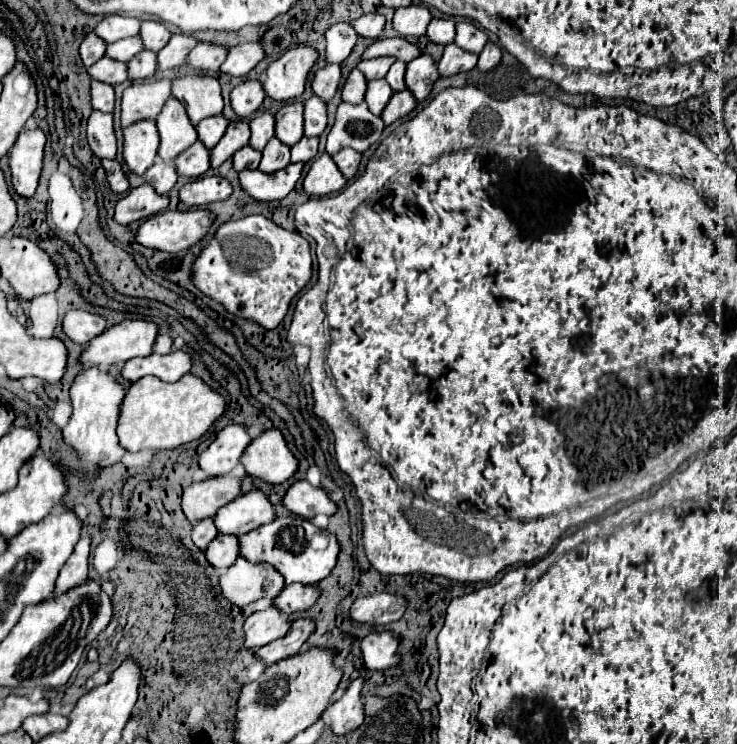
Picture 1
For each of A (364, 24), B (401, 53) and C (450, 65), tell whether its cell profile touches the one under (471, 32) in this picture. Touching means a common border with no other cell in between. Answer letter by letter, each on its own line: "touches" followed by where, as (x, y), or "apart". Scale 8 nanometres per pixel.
A: apart
B: apart
C: touches (465, 49)

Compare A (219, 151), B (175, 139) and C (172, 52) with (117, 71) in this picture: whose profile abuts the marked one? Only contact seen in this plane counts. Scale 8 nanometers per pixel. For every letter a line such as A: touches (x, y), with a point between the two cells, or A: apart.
A: apart
B: apart
C: apart

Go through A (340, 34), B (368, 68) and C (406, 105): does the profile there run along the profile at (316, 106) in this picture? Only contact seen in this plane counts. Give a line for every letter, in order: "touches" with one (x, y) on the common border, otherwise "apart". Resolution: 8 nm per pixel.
A: apart
B: apart
C: apart

